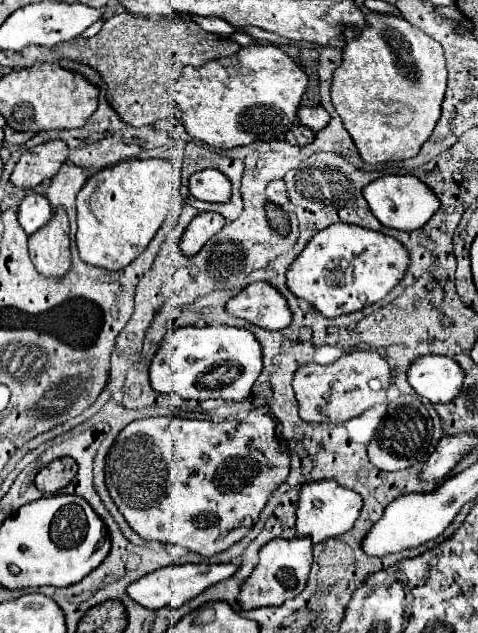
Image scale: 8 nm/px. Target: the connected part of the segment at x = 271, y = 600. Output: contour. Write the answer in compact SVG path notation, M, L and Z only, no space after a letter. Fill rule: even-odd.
M306 538L270 540L268 544L260 548L258 564L240 588L242 608L252 610L252 608L262 608L262 606L280 606L286 600L298 596L306 586L310 566L312 566L312 540L306 540Z

